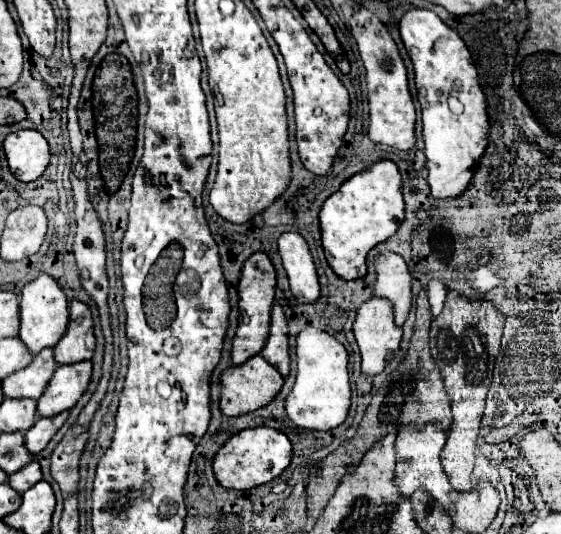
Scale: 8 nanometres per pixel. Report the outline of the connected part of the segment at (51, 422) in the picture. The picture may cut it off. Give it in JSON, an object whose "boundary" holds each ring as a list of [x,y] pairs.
{"boundary":[[[68,412],[50,416],[50,418],[38,418],[36,424],[26,432],[26,448],[32,454],[38,454],[40,450],[44,450],[46,444],[52,440],[52,436],[62,428],[66,418],[68,418]]]}

